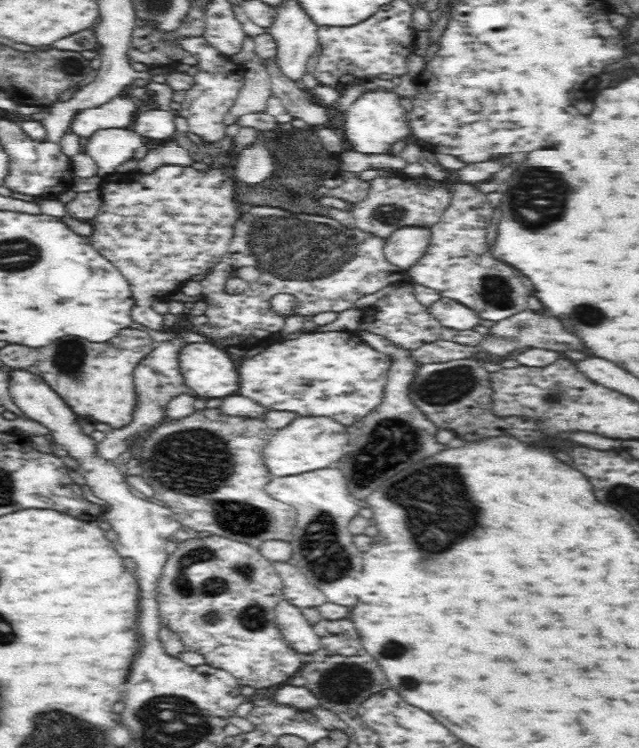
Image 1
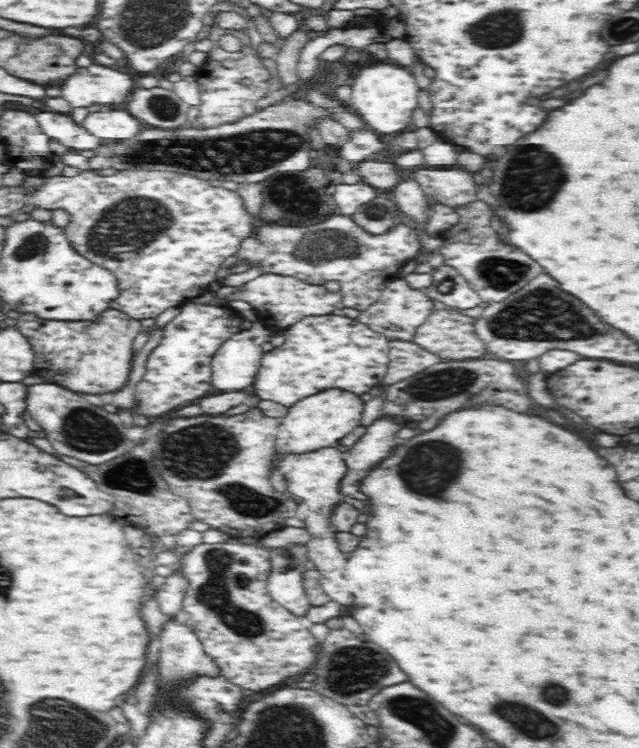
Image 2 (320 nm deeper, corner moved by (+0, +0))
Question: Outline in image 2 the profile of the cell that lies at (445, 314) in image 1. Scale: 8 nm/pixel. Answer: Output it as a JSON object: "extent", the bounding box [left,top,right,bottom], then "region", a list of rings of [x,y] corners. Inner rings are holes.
{"extent":[423,263,483,311],"region":[[[444,263],[434,269],[431,275],[431,284],[423,289],[431,299],[435,298],[446,306],[464,311],[483,301],[458,269]]]}

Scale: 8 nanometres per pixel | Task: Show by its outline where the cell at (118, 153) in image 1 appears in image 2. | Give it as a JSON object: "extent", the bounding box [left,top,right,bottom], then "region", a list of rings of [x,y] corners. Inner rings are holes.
{"extent":[82,110,144,140],"region":[[[124,110],[91,111],[82,123],[94,136],[102,140],[126,140],[140,132],[144,126]]]}

